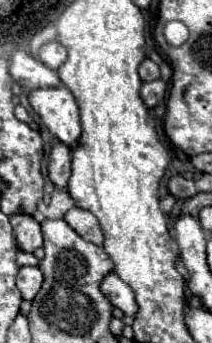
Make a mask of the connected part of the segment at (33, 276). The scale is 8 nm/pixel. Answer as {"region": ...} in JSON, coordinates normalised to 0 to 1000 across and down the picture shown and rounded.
{"region":[[[99,778],[90,802],[80,802],[80,837],[108,860],[108,872],[146,878],[175,848],[193,843],[193,825],[203,825],[203,796],[184,778]]]}

